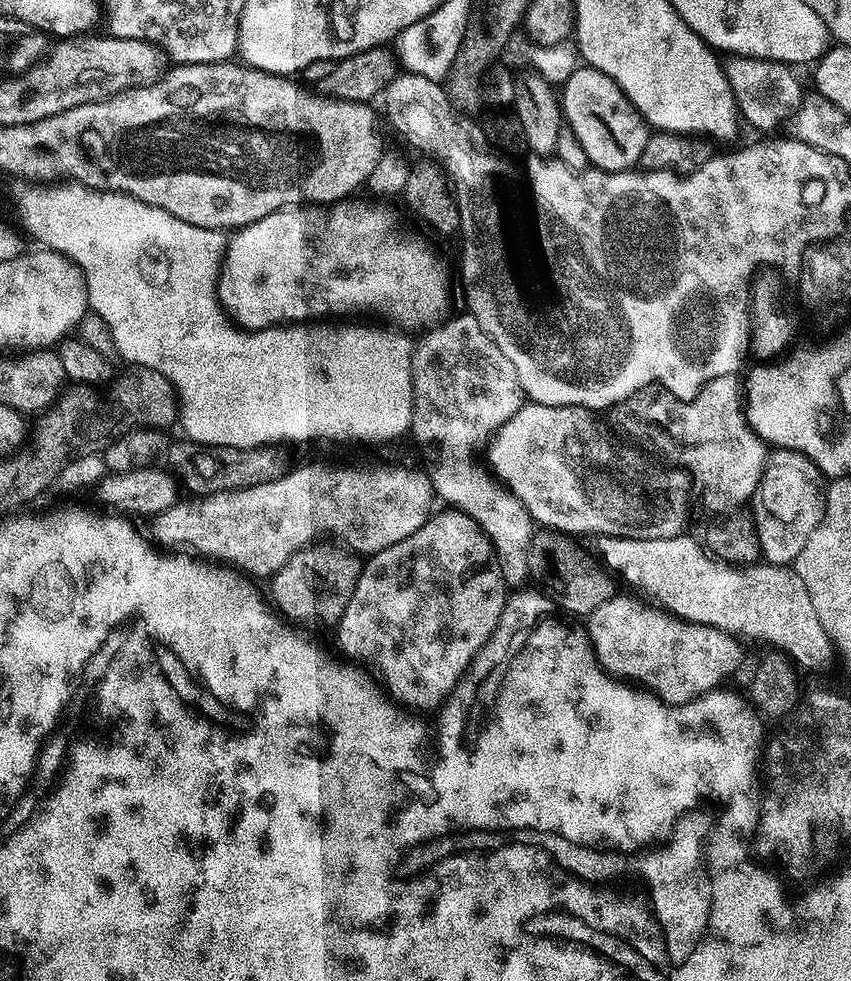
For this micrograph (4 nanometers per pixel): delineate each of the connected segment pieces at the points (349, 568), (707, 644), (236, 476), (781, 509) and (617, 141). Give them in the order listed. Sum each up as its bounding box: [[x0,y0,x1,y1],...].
[[270,542,361,626],[587,595,746,704],[167,438,286,497],[750,448,827,565],[562,66,650,172]]

